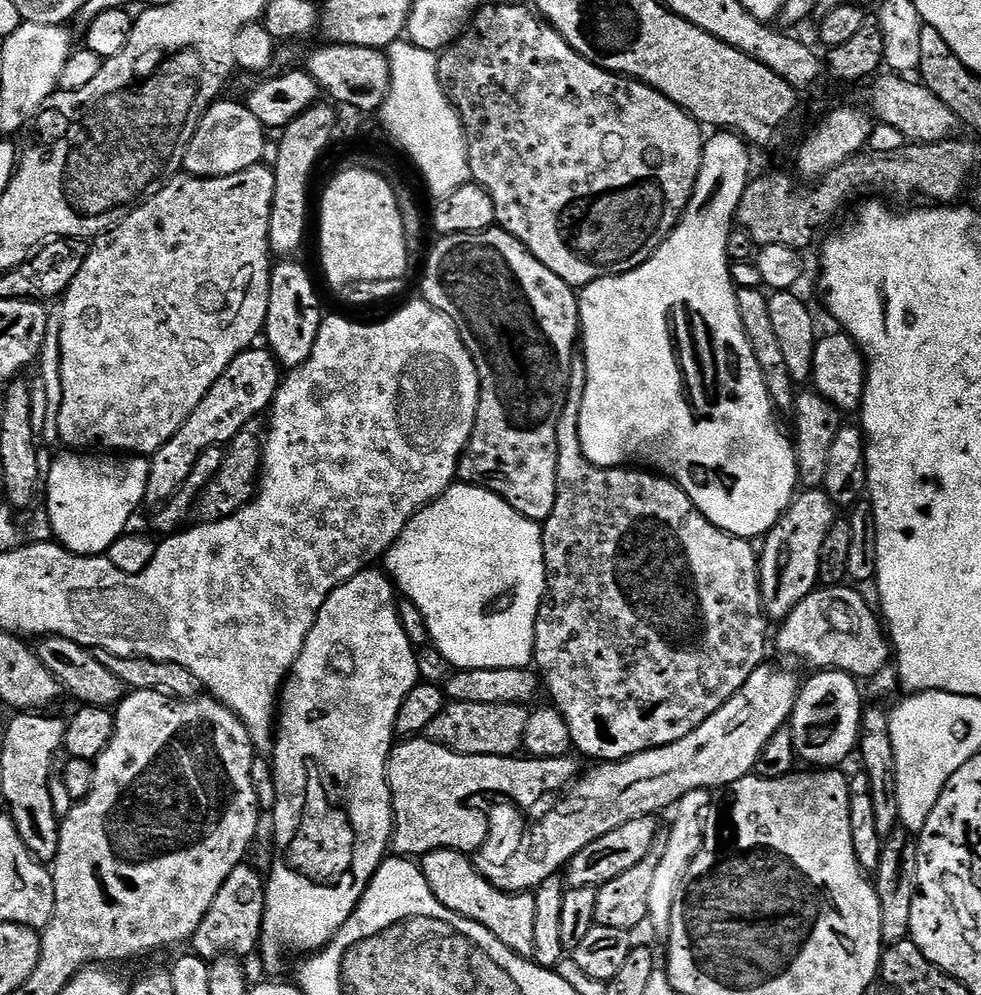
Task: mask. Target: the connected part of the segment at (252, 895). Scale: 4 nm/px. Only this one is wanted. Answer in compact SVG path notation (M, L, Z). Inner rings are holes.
M251 863L239 864L222 882L222 890L210 902L210 910L206 910L206 918L198 926L198 930L190 941L191 951L202 960L209 962L219 956L235 956L245 958L252 951L261 947L260 934L264 931L264 893L266 880L259 876L250 866Z

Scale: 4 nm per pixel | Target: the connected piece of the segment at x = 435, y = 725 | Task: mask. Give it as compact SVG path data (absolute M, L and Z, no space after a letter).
M449 703L430 722L426 736L438 746L463 756L514 756L524 747L529 709L522 704Z

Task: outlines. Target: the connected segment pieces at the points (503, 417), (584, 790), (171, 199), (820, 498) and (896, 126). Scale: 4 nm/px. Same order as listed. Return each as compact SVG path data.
M493 226L474 234L441 236L435 242L437 244L433 246L432 253L429 254L428 261L424 264L422 299L430 306L437 308L442 314L449 316L456 324L466 350L470 350L470 354L474 358L474 366L478 370L480 379L480 401L476 411L476 421L470 442L460 458L459 479L463 483L474 484L478 488L489 488L510 506L514 506L514 510L518 510L518 514L537 522L543 522L550 518L550 510L554 510L556 483L558 482L558 422L562 418L562 410L566 406L568 397L570 370L574 359L572 351L575 348L577 351L580 336L580 302L577 289L562 282L562 278L558 278L558 274L554 274L554 270L546 270L546 266L542 266L542 262L538 262L538 258L534 258L534 254L530 254L530 250L526 246L522 246L522 242L518 242L518 238L514 238L505 228L499 226Z
M765 662L756 668L743 686L686 738L624 760L592 766L567 789L568 797L553 812L546 813L521 836L512 820L504 824L508 837L504 837L502 829L489 827L488 839L474 856L477 870L503 892L532 892L602 834L610 834L610 830L618 830L618 826L626 826L634 818L656 816L663 808L671 809L694 790L724 790L743 776L753 775L762 746L791 721L802 687L794 673L771 668L770 664Z
M261 162L250 166L246 170L242 170L238 174L206 178L205 180L200 176L189 176L187 174L173 176L167 184L158 189L154 194L154 198L150 198L145 204L135 208L119 224L116 224L108 229L107 232L91 241L86 262L82 262L82 270L78 270L78 278L74 278L74 282L70 282L70 286L64 291L62 297L64 305L60 308L60 409L57 412L55 409L54 424L56 420L56 432L60 435L61 442L68 444L64 446L72 450L119 450L124 454L151 454L156 452L182 426L182 422L186 422L186 418L190 418L190 414L198 406L198 402L202 402L202 398L206 398L210 386L214 386L214 382L218 382L218 378L224 373L226 366L230 366L230 362L234 362L234 358L238 358L238 354L242 354L257 343L256 335L259 337L263 333L264 323L266 322L268 303L270 302L270 278L274 267L274 260L268 247L268 235L270 234L270 214L272 213L272 203L274 202L276 173L269 165L268 168L266 165L267 163Z
M805 489L792 501L787 511L764 537L760 561L760 593L763 596L764 615L769 621L782 622L794 610L794 606L815 593L819 585L819 558L822 546L836 519L836 508L823 489Z
M900 74L884 75L877 75L871 81L872 93L868 96L869 106L867 105L871 115L879 123L890 126L908 142L937 144L953 139L952 127L957 127L958 121L954 110L950 110L950 106L946 106L946 102L942 102L938 94L934 94L923 82L917 82L915 79L912 81L912 78L905 78Z

